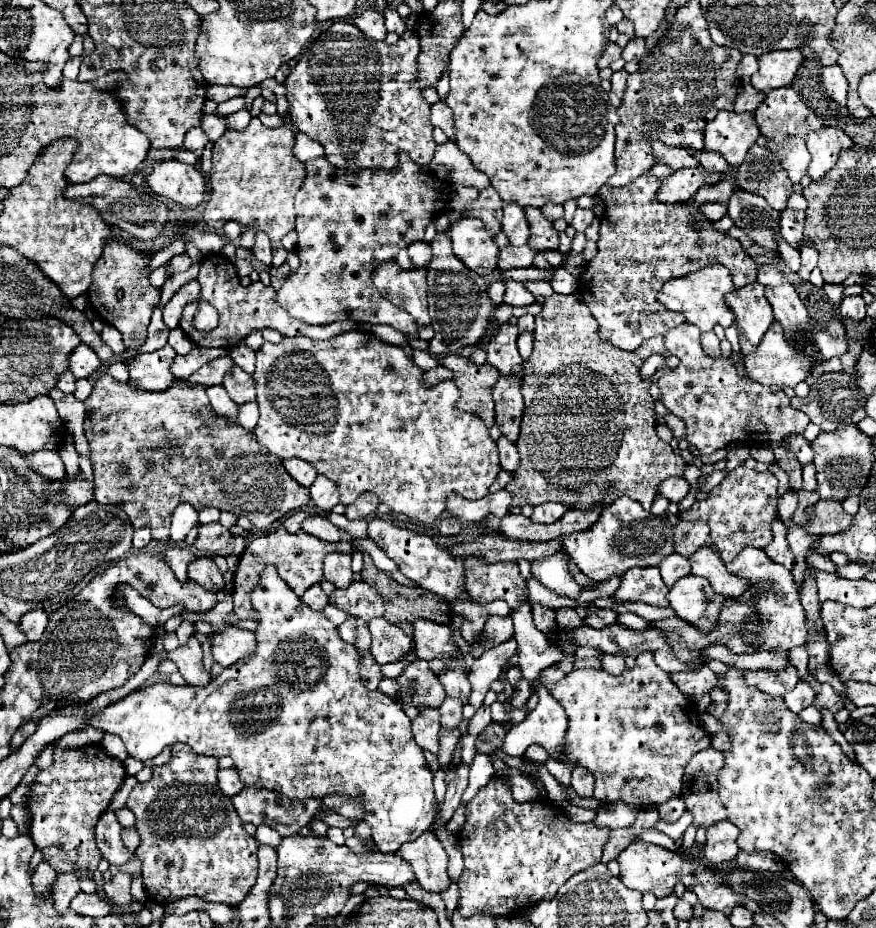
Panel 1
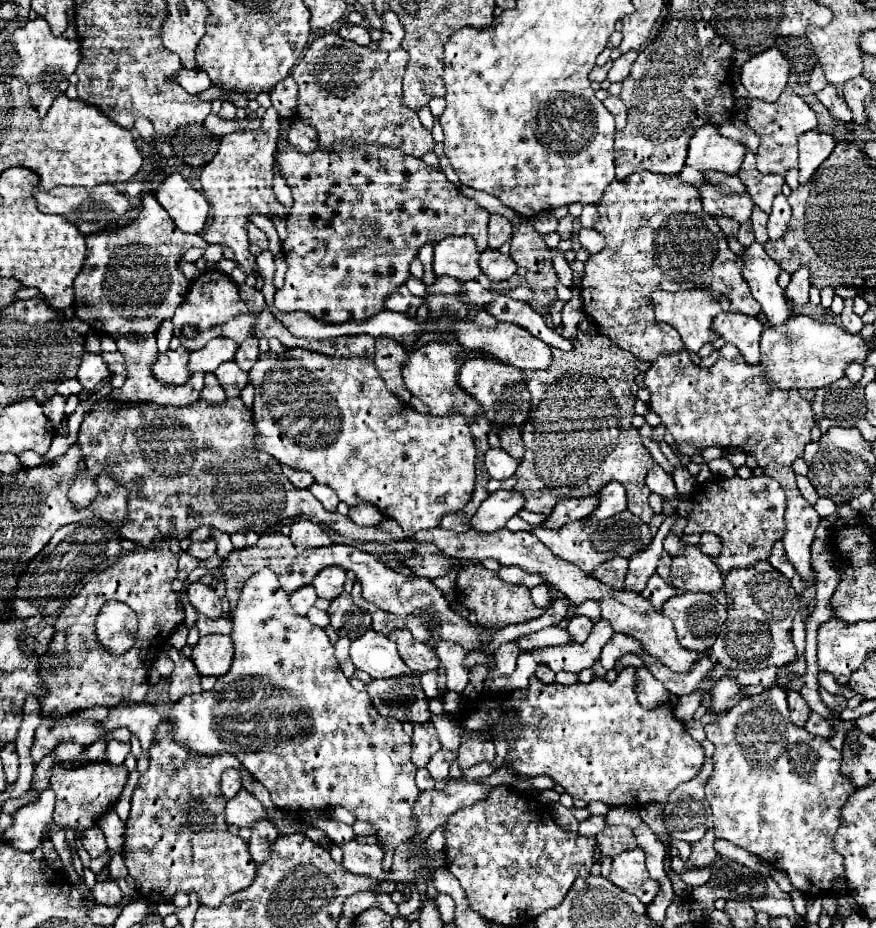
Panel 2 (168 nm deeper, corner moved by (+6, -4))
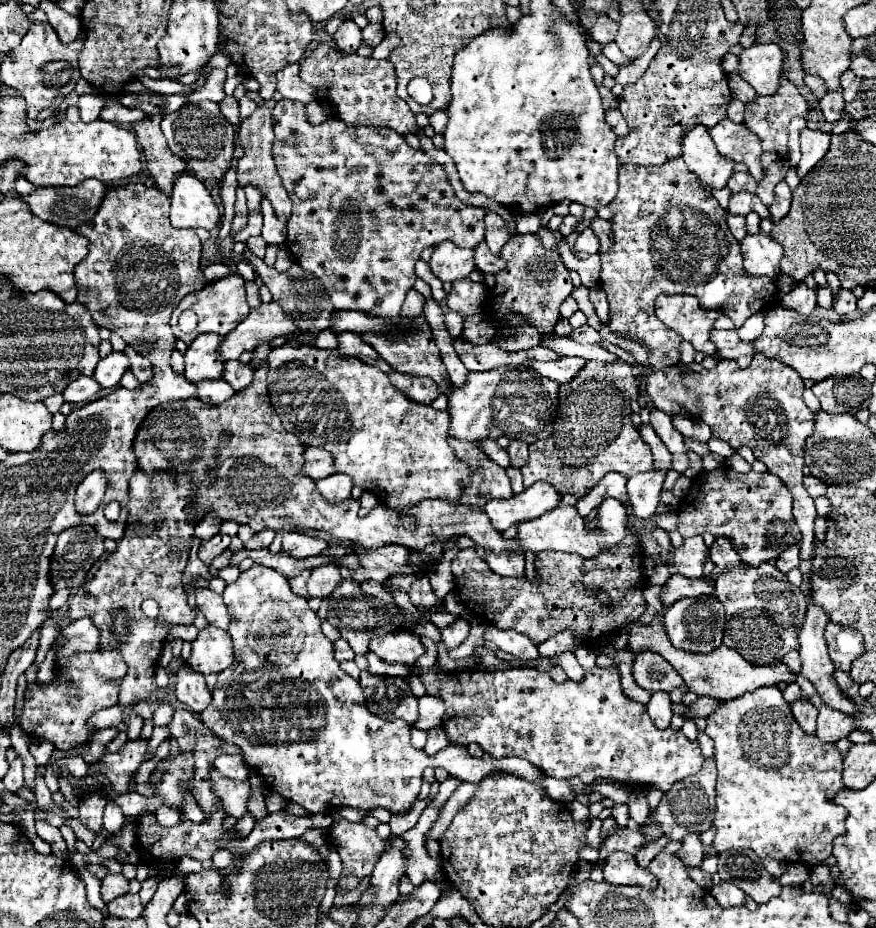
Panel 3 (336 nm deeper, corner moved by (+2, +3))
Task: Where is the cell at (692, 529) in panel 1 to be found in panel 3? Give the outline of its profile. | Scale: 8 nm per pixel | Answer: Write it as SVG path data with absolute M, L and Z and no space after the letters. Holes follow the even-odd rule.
M719 537L713 547L711 547L711 561L721 569L721 571L731 571L735 567L743 567L743 561L739 561L735 549L727 543L725 537Z

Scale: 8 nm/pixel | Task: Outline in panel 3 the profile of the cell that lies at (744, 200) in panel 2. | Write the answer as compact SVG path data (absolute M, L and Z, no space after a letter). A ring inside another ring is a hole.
M735 193L729 199L729 213L733 213L733 215L747 215L749 211L755 211L761 219L769 217L769 209L753 193Z

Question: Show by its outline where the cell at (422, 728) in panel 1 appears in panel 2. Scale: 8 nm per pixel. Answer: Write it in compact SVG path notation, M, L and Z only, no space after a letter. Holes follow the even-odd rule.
M431 720L427 724L413 724L411 742L413 742L411 760L415 766L425 766L429 762L429 758L441 748L441 744L437 740L437 730L431 724Z

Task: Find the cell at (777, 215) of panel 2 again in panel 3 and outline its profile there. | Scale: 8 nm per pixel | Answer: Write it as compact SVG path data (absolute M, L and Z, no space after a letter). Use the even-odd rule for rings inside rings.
M781 181L777 187L775 187L775 199L769 207L771 211L771 219L773 221L779 221L783 219L787 213L789 213L789 207L791 207L791 189L785 181Z

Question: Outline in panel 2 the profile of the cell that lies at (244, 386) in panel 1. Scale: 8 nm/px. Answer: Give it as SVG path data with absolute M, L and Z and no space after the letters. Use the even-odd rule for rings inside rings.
M229 360L227 364L221 364L215 370L215 376L221 384L221 388L225 390L227 398L237 398L241 394L241 390L247 386L247 372L243 372L233 360Z

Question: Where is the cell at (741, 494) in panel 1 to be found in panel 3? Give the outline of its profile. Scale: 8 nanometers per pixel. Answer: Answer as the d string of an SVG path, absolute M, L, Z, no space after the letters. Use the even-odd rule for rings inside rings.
M717 467L713 471L699 473L695 481L691 483L691 489L683 497L677 511L677 517L679 517L677 531L681 533L681 537L691 537L695 533L699 535L711 533L715 539L725 537L731 541L733 549L747 565L759 567L761 563L775 561L779 553L783 553L783 549L799 543L799 527L795 525L791 505L793 505L793 497L789 489L783 485L783 481L779 481L779 477L771 473L755 473L755 471L749 471L743 475L731 467Z

